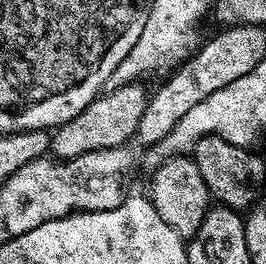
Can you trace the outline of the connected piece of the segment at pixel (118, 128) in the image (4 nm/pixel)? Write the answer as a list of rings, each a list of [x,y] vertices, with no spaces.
[[[138,81],[128,83],[114,91],[105,91],[83,109],[71,121],[56,128],[51,135],[51,151],[58,160],[74,159],[83,153],[91,153],[95,149],[111,149],[112,147],[123,147],[137,134],[139,125],[143,122],[147,106],[146,84]]]

